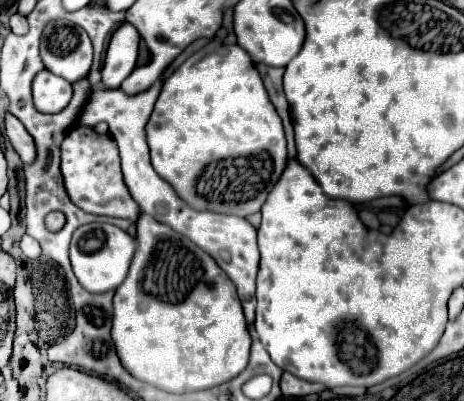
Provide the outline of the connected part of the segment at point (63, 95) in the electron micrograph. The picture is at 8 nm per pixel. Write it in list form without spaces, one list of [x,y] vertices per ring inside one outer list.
[[[46,69],[36,75],[32,91],[34,107],[42,113],[60,113],[72,99],[72,85]]]

